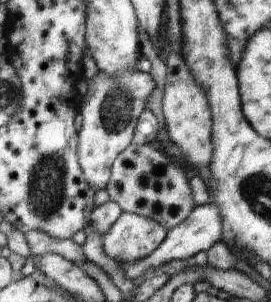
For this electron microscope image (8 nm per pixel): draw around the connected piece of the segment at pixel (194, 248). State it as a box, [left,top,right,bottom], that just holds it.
[119,200,224,280]

